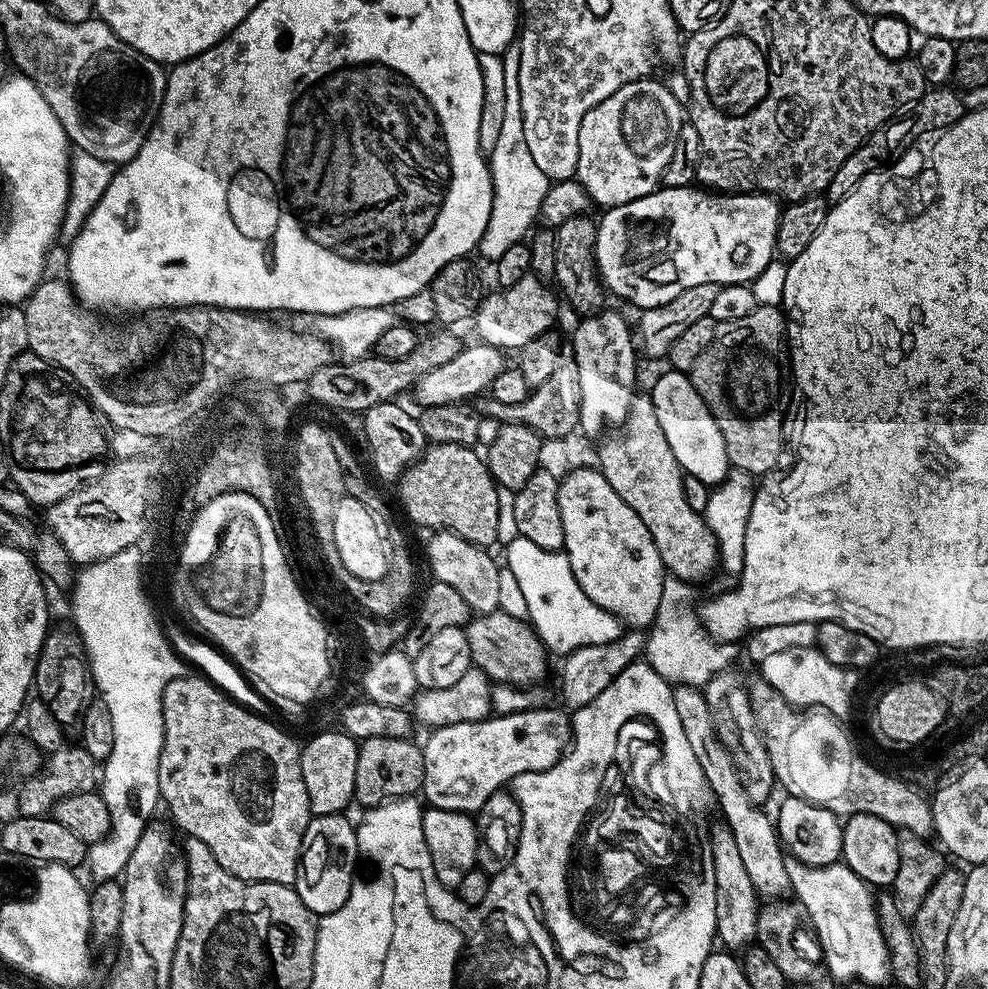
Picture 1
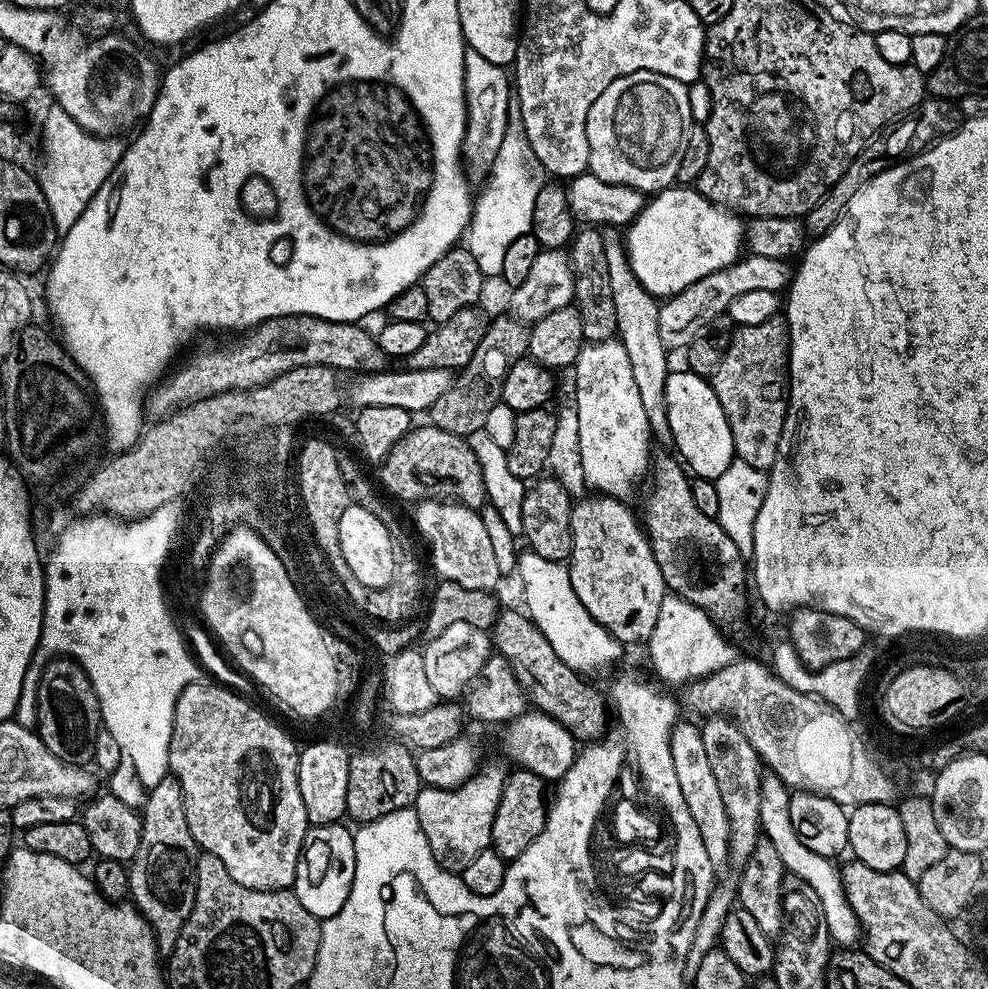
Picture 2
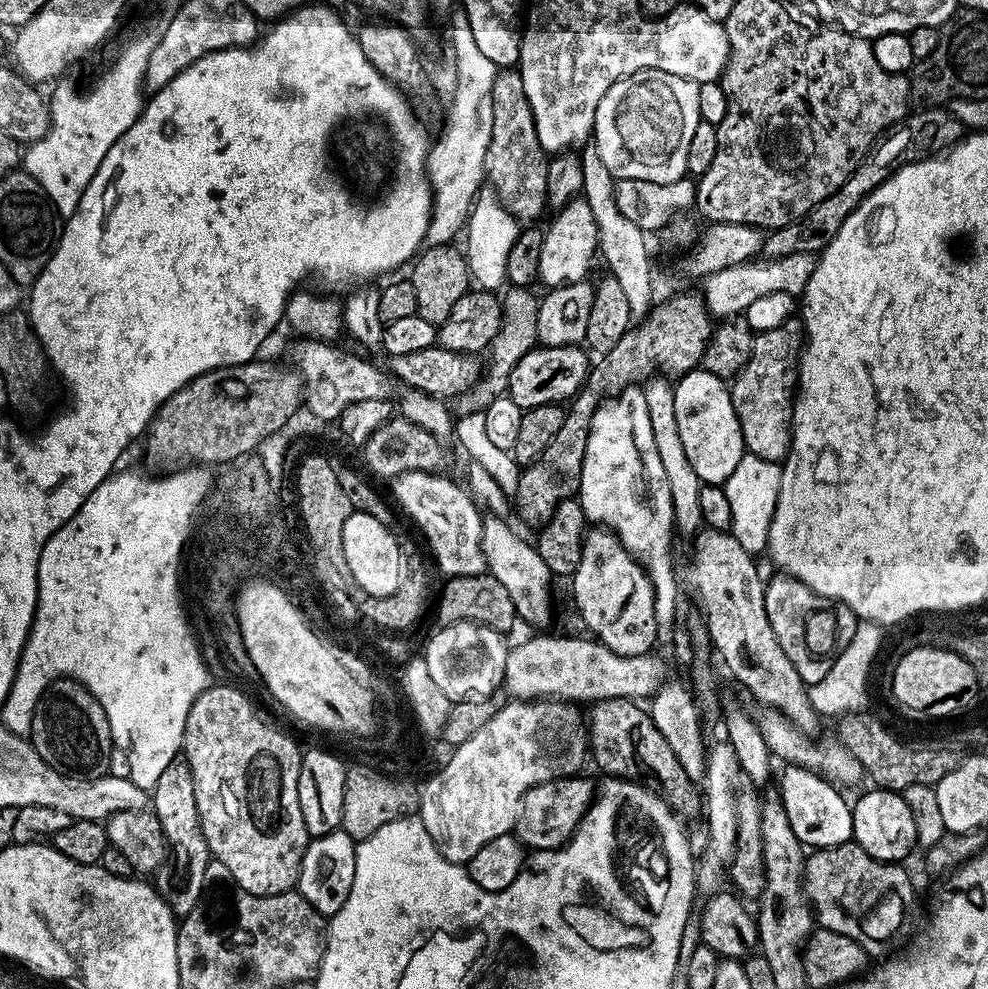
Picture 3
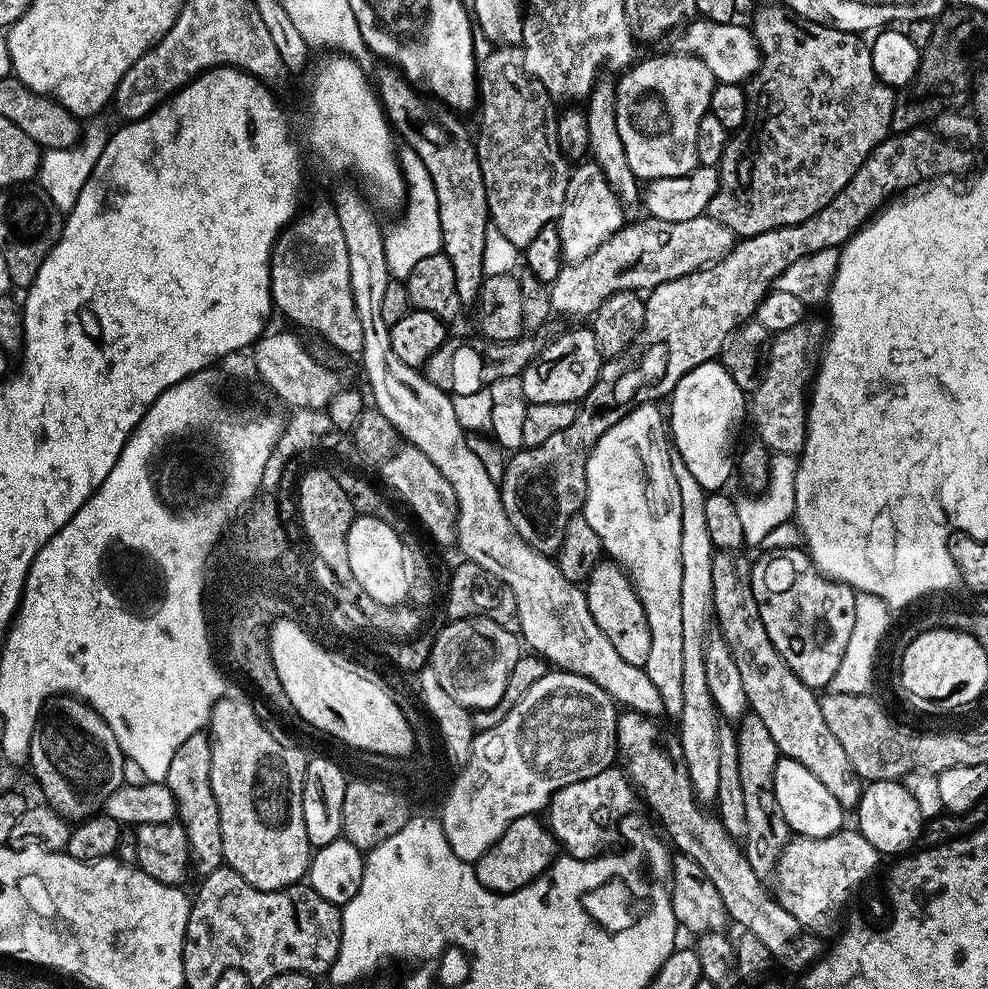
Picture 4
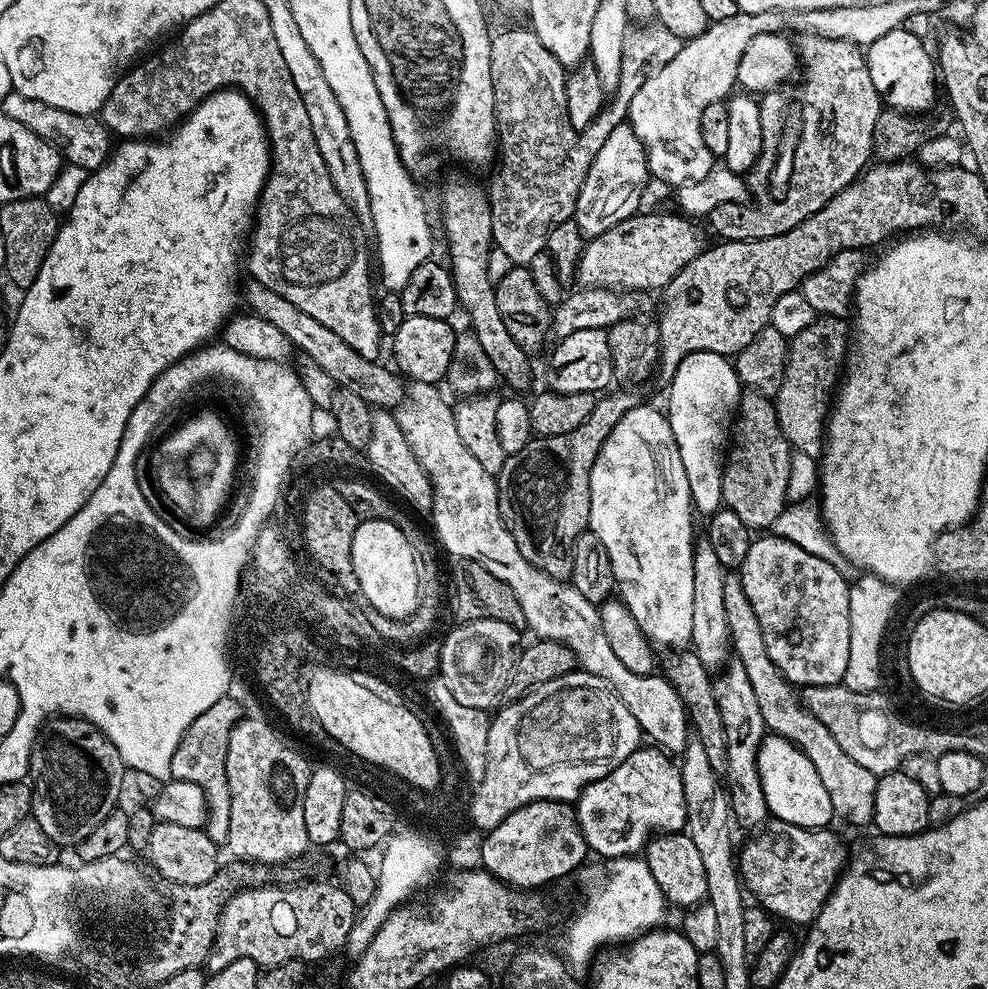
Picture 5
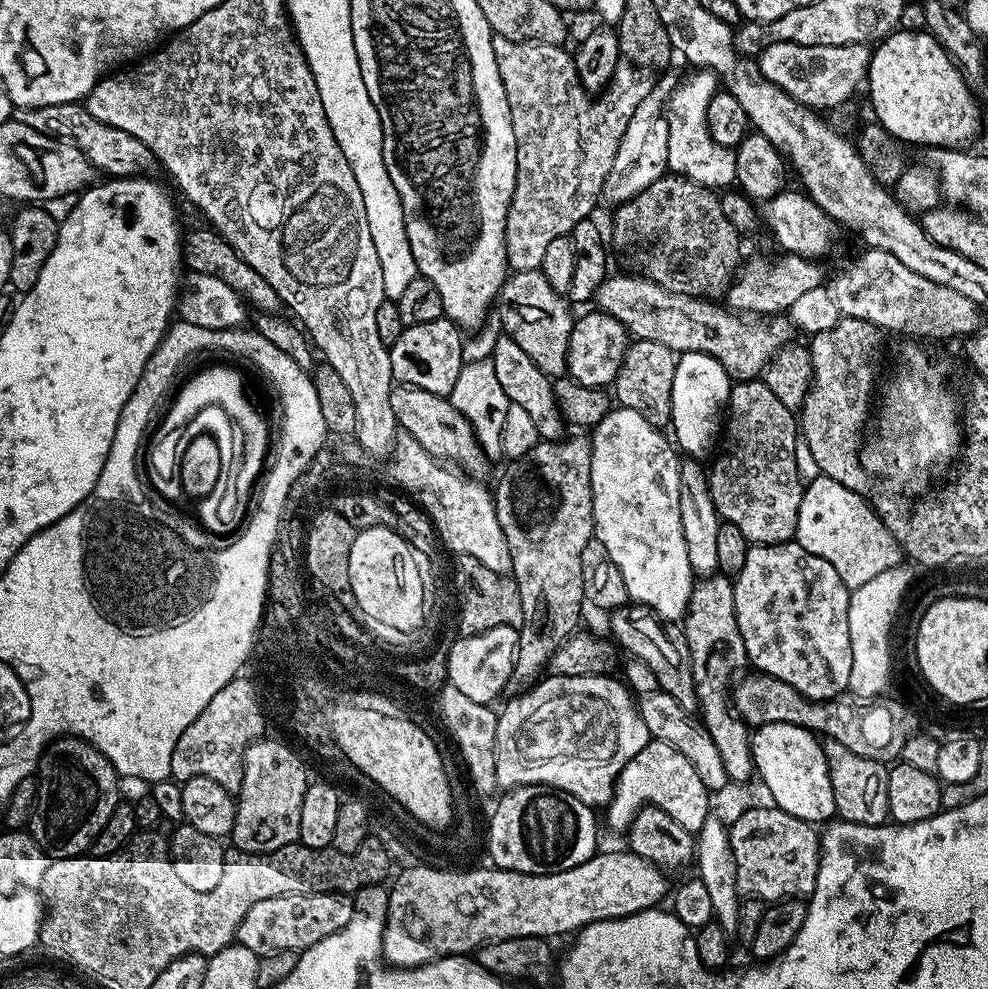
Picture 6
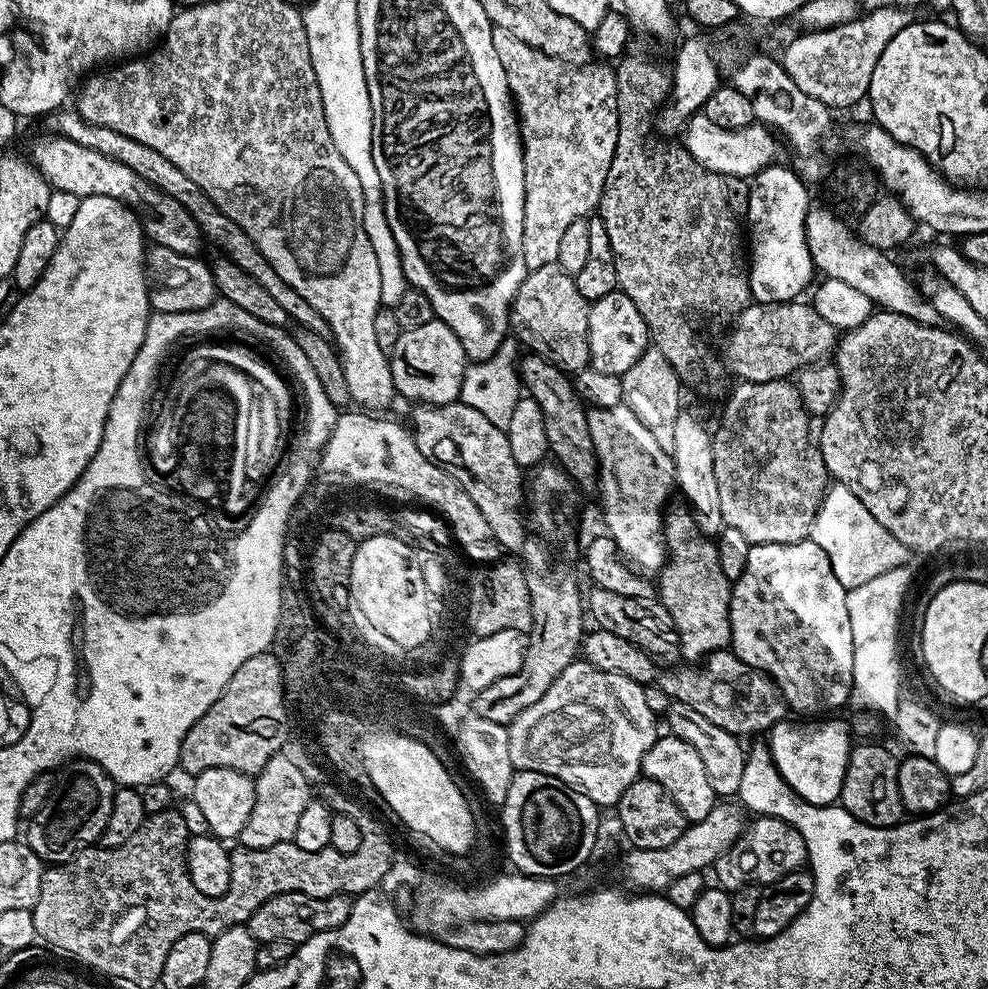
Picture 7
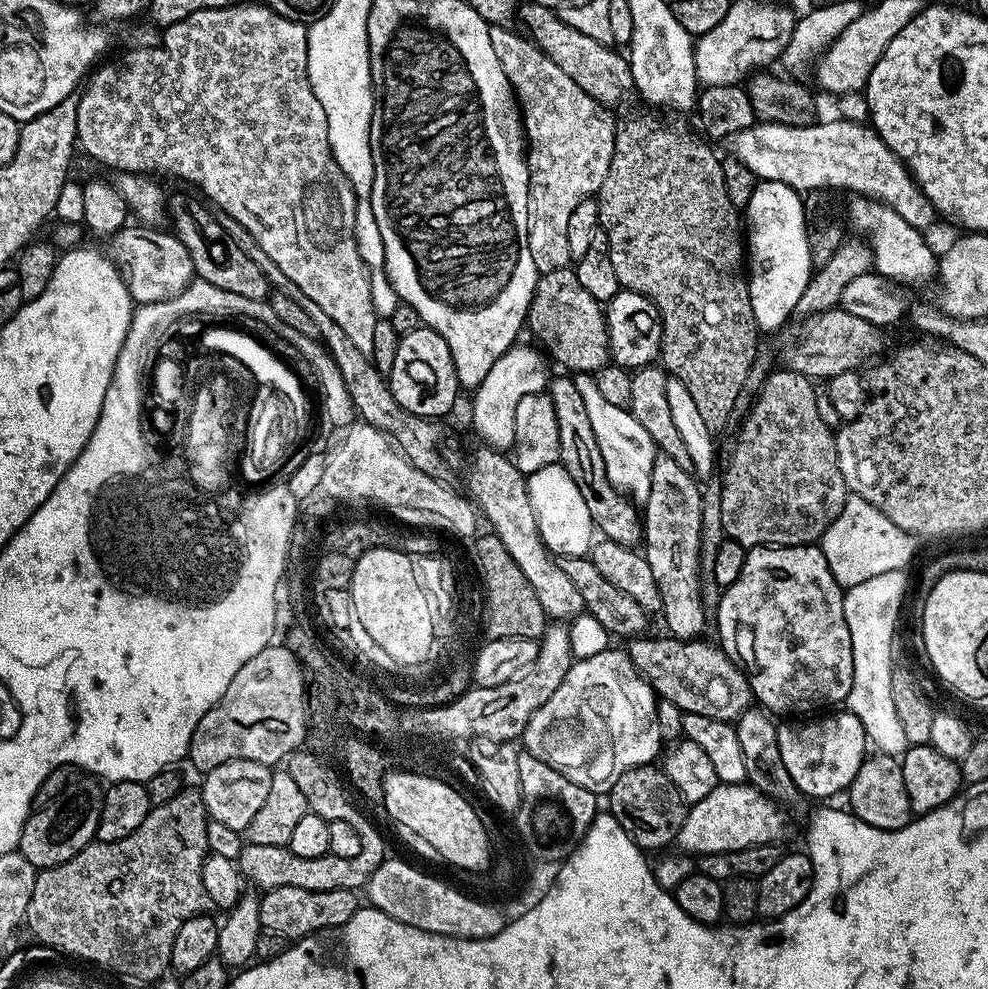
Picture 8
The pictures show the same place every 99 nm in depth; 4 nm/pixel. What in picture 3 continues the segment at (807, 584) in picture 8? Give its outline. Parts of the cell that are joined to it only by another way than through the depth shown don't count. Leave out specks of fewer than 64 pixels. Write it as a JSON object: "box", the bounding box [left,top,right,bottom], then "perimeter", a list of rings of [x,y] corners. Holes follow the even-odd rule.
{"box":[764,574,858,686],"perimeter":[[[776,574],[765,583],[764,597],[766,618],[770,618],[770,626],[774,626],[774,638],[778,638],[778,646],[782,646],[794,670],[798,670],[798,678],[802,678],[805,686],[822,682],[842,650],[850,646],[858,617],[841,600],[826,598],[787,574]]]}

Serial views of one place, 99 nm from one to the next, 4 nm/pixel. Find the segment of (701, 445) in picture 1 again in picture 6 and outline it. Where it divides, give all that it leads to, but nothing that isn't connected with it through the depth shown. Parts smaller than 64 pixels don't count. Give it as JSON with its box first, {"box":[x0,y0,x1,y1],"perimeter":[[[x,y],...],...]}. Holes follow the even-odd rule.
{"box":[670,352,733,458],"perimeter":[[[702,352],[679,353],[674,370],[670,429],[685,457],[704,458],[708,451],[711,453],[717,447],[733,383],[718,358]]]}

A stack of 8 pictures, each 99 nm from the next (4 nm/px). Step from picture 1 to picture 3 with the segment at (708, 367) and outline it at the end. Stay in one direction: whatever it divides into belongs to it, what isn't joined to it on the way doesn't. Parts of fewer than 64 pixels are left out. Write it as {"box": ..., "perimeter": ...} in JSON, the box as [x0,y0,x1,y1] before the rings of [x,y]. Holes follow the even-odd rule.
{"box":[730,318,806,461],"perimeter":[[[793,318],[783,328],[755,333],[756,341],[744,369],[730,384],[734,414],[742,426],[744,447],[760,459],[783,461],[792,445],[792,405],[798,387],[798,357],[806,343],[803,319]]]}

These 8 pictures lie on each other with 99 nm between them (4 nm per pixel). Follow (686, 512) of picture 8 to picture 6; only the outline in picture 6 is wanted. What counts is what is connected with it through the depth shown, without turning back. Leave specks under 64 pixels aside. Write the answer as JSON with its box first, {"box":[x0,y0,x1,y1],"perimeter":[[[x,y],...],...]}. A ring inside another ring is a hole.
{"box":[682,574,753,785],"perimeter":[[[713,574],[697,579],[692,585],[688,609],[684,612],[682,635],[690,650],[690,664],[696,690],[696,700],[701,723],[714,738],[726,774],[733,785],[753,779],[752,738],[750,726],[732,707],[730,689],[738,674],[749,667],[746,642],[738,630],[734,610],[733,581],[723,574]]]}

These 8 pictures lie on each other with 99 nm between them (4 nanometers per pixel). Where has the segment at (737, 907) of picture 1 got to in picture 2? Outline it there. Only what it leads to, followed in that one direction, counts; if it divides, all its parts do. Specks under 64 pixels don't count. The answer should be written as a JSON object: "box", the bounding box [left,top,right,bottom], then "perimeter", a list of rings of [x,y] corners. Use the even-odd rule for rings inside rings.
{"box":[670,722,730,870],"perimeter":[[[677,722],[670,734],[670,756],[674,758],[674,774],[678,774],[678,786],[682,790],[682,798],[690,814],[694,818],[694,828],[702,834],[702,846],[706,846],[708,862],[713,869],[720,870],[724,863],[729,863],[728,847],[730,846],[730,822],[726,818],[726,806],[722,806],[722,794],[718,791],[718,781],[714,779],[714,770],[710,770],[710,762],[706,758],[706,746],[702,746],[702,734],[697,725]]]}

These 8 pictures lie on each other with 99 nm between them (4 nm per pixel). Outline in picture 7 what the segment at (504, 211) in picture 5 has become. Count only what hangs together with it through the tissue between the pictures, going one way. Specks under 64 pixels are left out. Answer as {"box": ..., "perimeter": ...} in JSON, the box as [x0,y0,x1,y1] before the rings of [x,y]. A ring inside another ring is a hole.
{"box":[492,28,618,270],"perimeter":[[[493,28],[492,37],[498,62],[502,62],[502,70],[506,70],[508,90],[512,93],[520,122],[520,141],[524,143],[522,258],[531,270],[555,264],[558,245],[570,222],[591,217],[600,207],[606,174],[610,174],[610,162],[614,162],[614,150],[618,146],[616,74],[611,67],[575,68],[563,64],[561,60],[526,46],[526,42],[518,42],[514,34],[506,34],[501,28]]]}

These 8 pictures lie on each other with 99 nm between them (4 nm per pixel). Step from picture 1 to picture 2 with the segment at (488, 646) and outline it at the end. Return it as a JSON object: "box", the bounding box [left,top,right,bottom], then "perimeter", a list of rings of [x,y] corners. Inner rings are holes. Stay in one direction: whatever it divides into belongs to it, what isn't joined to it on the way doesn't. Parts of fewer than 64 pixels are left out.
{"box":[490,611,605,742],"perimeter":[[[501,611],[490,629],[490,639],[495,651],[508,659],[533,709],[556,719],[577,741],[595,742],[604,736],[605,693],[603,696],[598,689],[591,688],[581,673],[566,666],[566,662],[554,654],[554,646],[546,642],[542,630],[538,630],[533,620],[529,620],[523,611]]]}

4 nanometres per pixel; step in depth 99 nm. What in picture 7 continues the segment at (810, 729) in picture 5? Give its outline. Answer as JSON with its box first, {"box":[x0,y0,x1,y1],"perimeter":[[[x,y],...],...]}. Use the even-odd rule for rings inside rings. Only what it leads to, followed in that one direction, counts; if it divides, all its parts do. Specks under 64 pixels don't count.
{"box":[839,742,905,828],"perimeter":[[[860,742],[848,753],[848,765],[842,782],[839,803],[854,818],[875,828],[893,828],[905,819],[902,798],[898,794],[898,760],[880,744]]]}

